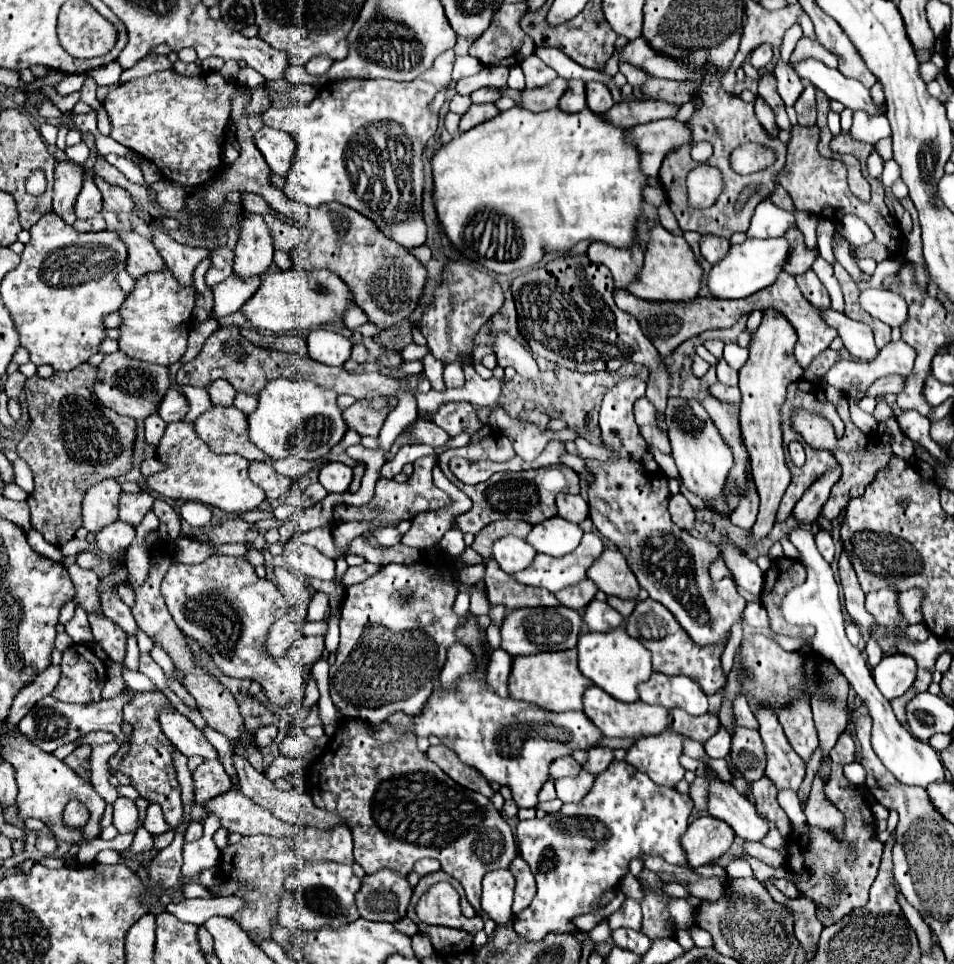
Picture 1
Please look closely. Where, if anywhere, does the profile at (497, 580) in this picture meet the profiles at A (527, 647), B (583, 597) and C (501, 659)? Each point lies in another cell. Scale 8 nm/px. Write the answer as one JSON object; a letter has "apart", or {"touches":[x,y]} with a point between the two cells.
{"A":{"touches":[533,607]},"B":{"touches":[556,598]},"C":"apart"}

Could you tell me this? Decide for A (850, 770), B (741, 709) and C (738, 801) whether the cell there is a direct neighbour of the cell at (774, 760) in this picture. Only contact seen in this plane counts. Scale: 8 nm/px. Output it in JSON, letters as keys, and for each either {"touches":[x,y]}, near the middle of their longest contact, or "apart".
{"A":"apart","B":{"touches":[756,721]},"C":"apart"}

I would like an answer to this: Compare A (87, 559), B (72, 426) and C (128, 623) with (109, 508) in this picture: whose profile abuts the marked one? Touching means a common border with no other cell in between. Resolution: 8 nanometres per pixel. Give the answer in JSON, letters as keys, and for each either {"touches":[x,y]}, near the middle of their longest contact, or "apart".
{"A":"apart","B":{"touches":[87,490]},"C":"apart"}

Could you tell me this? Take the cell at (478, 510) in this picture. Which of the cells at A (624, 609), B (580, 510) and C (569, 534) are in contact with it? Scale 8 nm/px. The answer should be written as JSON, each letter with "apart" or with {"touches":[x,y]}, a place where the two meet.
{"A":"apart","B":{"touches":[562,493]},"C":{"touches":[544,520]}}

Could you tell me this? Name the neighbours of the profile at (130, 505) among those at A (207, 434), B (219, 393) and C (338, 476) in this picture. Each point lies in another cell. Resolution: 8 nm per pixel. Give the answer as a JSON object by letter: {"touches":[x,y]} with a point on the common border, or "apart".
{"A":"apart","B":"apart","C":"apart"}

